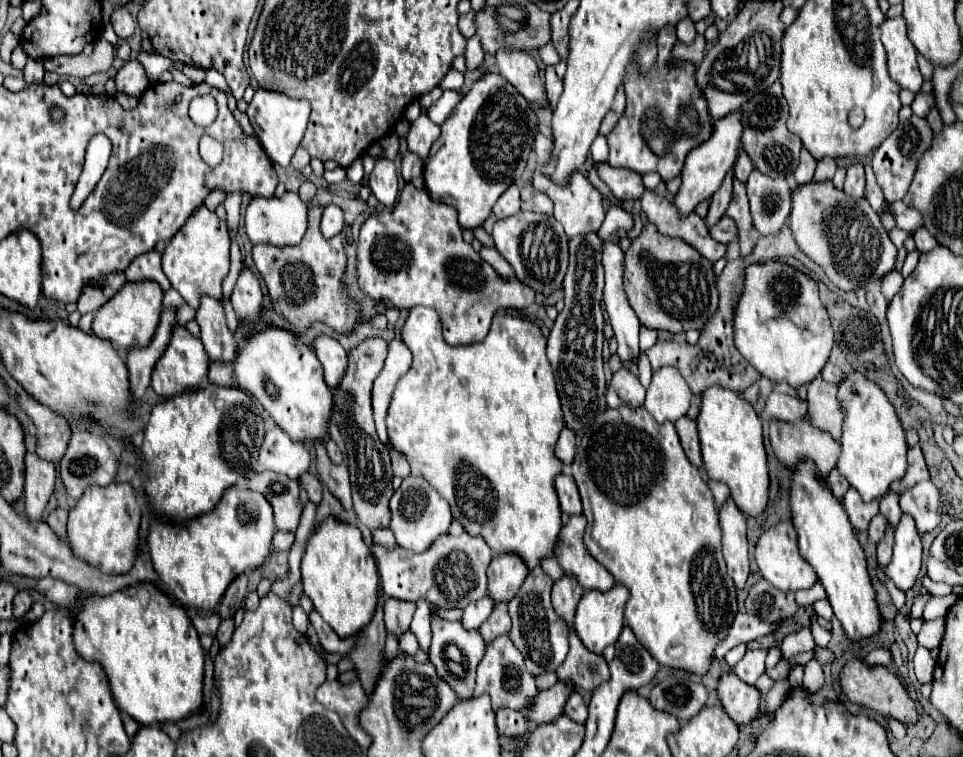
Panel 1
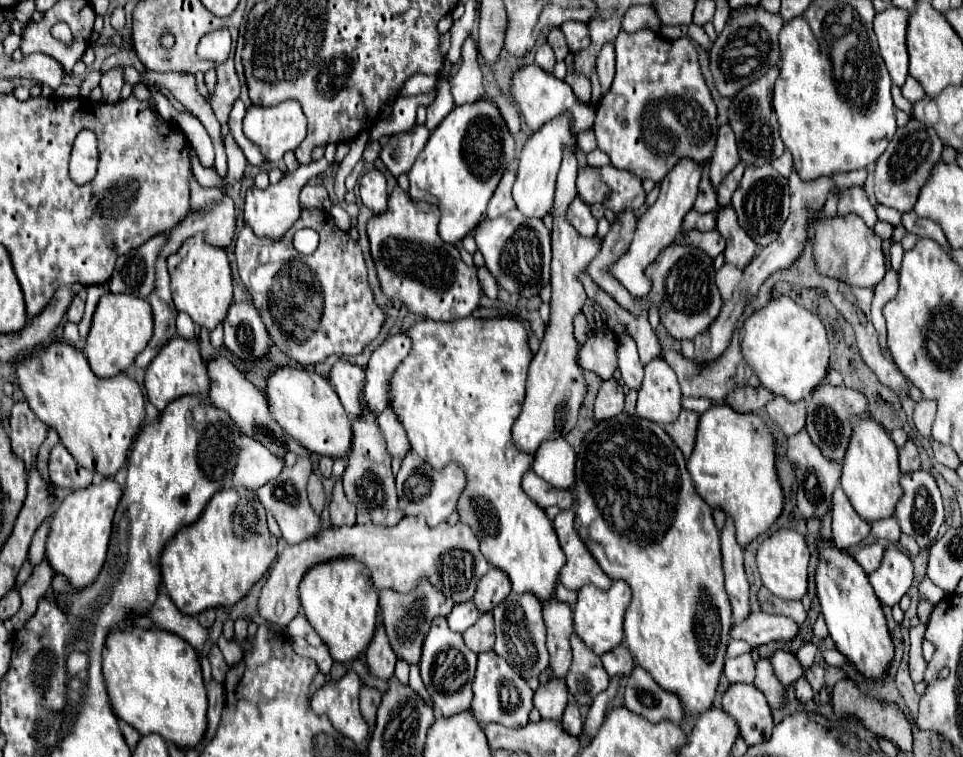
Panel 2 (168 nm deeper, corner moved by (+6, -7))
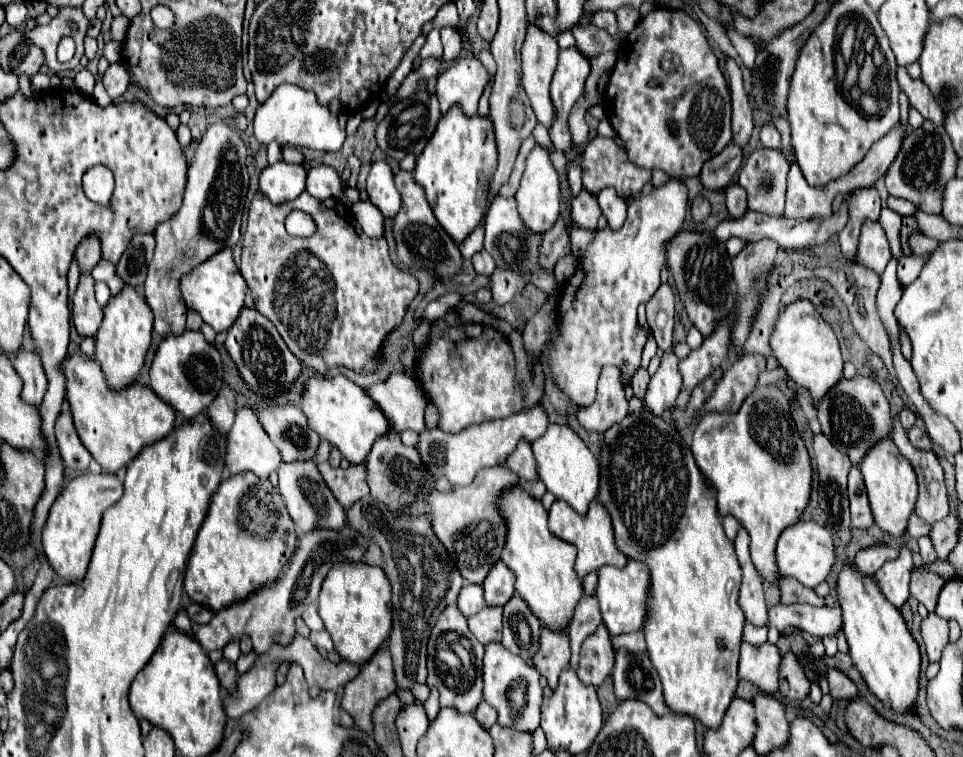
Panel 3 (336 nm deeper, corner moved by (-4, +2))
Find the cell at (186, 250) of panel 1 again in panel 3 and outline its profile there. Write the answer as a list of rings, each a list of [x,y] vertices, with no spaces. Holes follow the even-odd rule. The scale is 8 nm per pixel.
[[[223,248],[223,250],[215,252],[215,256],[211,256],[207,262],[199,264],[199,268],[195,268],[195,272],[189,272],[181,280],[181,294],[183,294],[187,308],[197,310],[201,314],[201,318],[209,326],[213,326],[215,332],[227,330],[239,316],[243,302],[245,302],[245,294],[247,294],[247,284],[233,262],[231,248]]]

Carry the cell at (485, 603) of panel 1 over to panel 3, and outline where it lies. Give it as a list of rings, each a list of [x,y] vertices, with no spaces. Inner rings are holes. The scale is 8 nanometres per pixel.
[[[465,584],[459,594],[459,610],[465,618],[473,616],[475,612],[481,612],[485,608],[483,600],[483,588],[475,584]]]

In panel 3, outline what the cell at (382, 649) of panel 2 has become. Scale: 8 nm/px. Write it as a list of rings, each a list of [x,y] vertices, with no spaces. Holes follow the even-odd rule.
[[[387,646],[377,650],[371,660],[361,666],[361,672],[355,680],[345,686],[341,706],[353,716],[355,726],[369,732],[371,730],[371,712],[375,704],[395,692],[395,672],[391,652]]]

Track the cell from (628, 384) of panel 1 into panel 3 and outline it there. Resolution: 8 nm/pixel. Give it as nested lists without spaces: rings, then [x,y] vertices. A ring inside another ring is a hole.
[[[607,366],[599,380],[597,400],[591,406],[583,408],[577,418],[583,428],[591,432],[605,432],[627,416],[627,408],[629,404],[625,396],[625,386],[619,376],[619,368]]]

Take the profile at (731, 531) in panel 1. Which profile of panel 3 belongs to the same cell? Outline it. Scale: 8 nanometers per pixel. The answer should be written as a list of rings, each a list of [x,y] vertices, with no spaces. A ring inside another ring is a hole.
[[[741,526],[735,538],[735,550],[737,558],[743,570],[743,582],[741,582],[741,608],[745,612],[747,622],[751,624],[767,624],[767,606],[765,606],[765,596],[763,596],[763,582],[759,572],[755,570],[751,556],[749,556],[749,534]]]

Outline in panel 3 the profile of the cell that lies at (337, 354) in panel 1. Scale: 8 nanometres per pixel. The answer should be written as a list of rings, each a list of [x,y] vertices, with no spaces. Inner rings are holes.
[[[393,372],[387,380],[371,384],[367,394],[371,394],[371,400],[375,400],[381,412],[391,420],[395,432],[409,428],[421,432],[425,428],[425,402],[421,402],[421,392],[415,386],[415,380],[407,374]]]

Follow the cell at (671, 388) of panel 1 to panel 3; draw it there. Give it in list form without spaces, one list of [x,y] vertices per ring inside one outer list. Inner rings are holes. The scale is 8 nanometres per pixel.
[[[667,352],[661,358],[659,370],[651,376],[651,382],[645,394],[645,404],[657,416],[661,416],[667,408],[671,408],[671,404],[675,404],[681,392],[683,382],[677,366],[679,366],[679,360],[675,358],[675,354]]]

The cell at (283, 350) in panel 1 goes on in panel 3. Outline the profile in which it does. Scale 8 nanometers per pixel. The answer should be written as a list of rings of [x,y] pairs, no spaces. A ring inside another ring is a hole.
[[[341,374],[335,378],[309,378],[301,394],[301,410],[307,416],[311,430],[315,430],[323,440],[335,446],[351,464],[363,464],[363,460],[371,452],[375,438],[389,432],[391,428],[389,420],[379,408],[375,408],[367,392]]]

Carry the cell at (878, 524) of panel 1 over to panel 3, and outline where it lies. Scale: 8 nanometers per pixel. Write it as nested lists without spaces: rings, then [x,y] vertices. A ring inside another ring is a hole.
[[[915,514],[909,518],[909,524],[907,524],[907,532],[913,536],[913,538],[921,538],[921,536],[927,536],[931,530],[931,526],[927,522],[923,522],[921,518],[917,518]]]

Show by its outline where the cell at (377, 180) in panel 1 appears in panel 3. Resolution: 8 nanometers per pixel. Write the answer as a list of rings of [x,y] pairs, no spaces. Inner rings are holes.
[[[385,160],[373,162],[369,178],[367,178],[367,194],[369,200],[381,210],[385,218],[393,218],[401,208],[401,196],[393,182],[391,166]]]

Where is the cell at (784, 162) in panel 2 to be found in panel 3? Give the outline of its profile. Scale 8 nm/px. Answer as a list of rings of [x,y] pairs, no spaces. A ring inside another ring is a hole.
[[[765,124],[761,130],[761,144],[765,148],[773,148],[779,150],[781,148],[781,134],[777,132],[777,128],[773,124]]]

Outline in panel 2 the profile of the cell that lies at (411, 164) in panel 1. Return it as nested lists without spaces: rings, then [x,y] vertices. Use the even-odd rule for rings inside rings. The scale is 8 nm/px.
[[[417,125],[413,133],[393,133],[383,143],[379,159],[395,177],[399,177],[401,173],[407,173],[413,167],[413,161],[425,147],[429,135],[431,133],[425,125]]]

